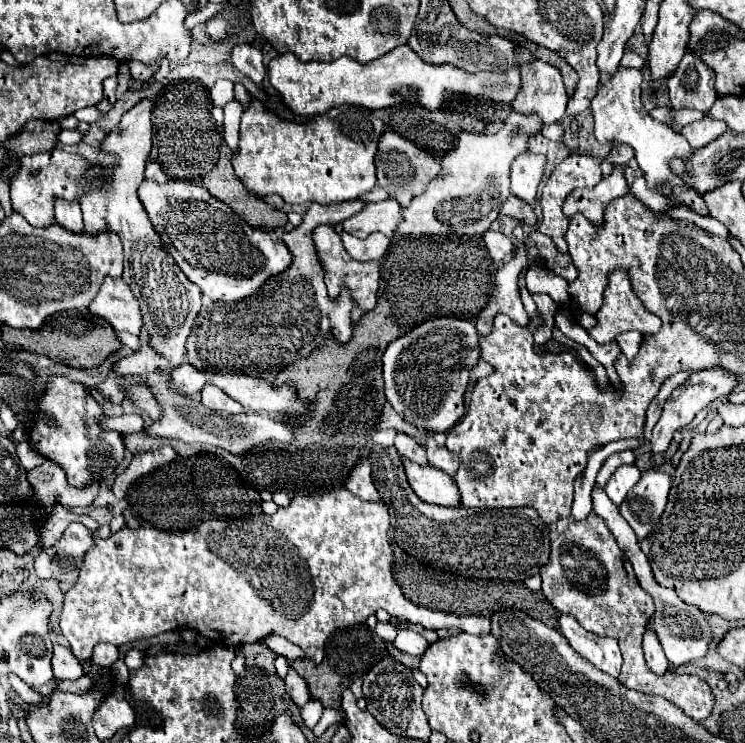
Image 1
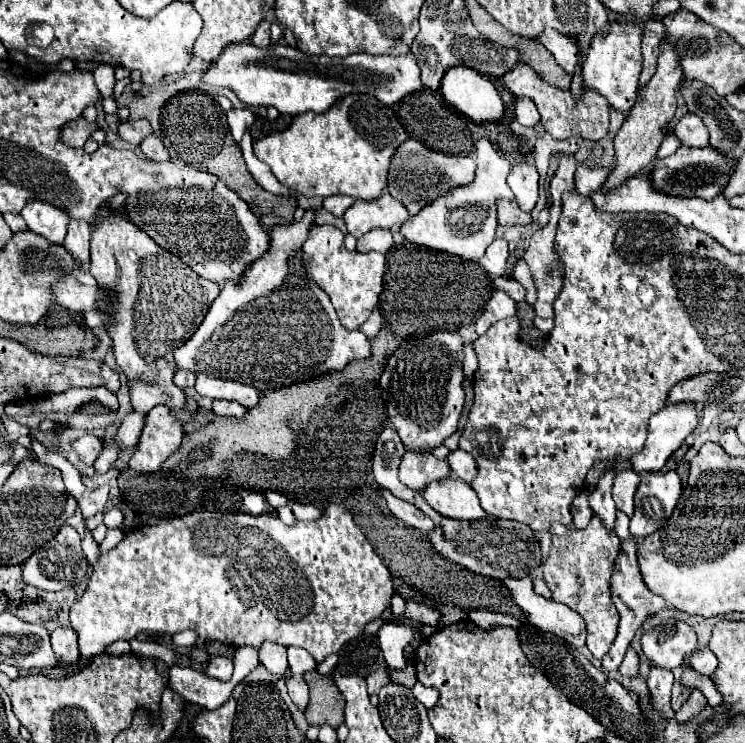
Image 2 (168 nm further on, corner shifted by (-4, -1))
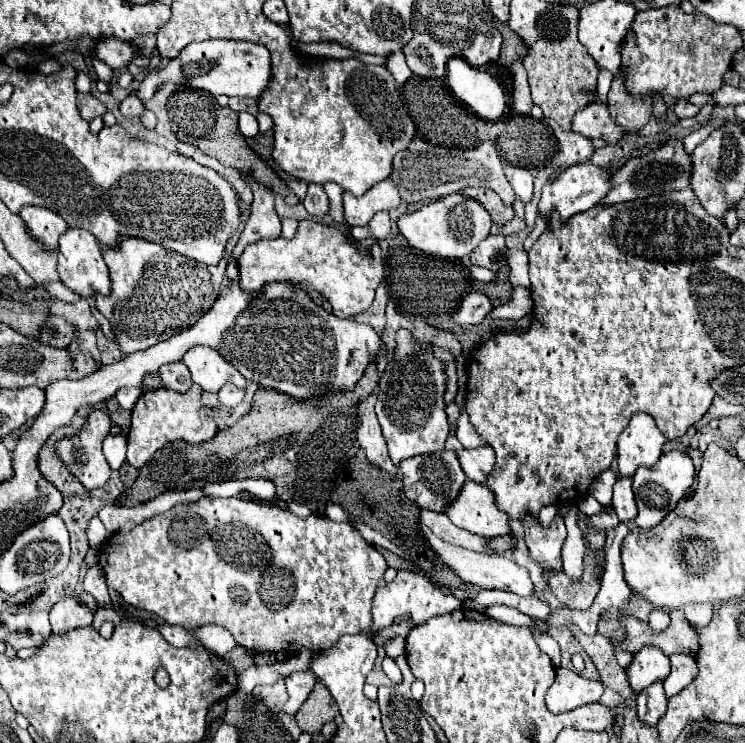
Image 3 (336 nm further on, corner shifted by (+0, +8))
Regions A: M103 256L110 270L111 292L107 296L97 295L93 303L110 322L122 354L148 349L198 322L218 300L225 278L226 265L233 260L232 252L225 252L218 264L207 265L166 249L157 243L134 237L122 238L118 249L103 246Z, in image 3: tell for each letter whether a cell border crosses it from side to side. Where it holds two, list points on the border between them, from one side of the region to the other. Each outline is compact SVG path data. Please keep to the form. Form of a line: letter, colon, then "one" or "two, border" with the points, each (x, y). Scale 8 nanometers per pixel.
A: one

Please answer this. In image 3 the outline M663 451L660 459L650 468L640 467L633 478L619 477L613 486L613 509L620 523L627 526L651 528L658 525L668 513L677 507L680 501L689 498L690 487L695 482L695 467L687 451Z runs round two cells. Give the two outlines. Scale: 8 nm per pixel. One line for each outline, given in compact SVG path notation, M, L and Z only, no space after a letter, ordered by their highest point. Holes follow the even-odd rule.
M663 451L660 459L650 468L640 467L633 476L633 492L638 508L634 525L641 528L651 528L658 525L668 513L677 507L680 501L689 498L690 487L695 482L695 467L687 451Z
M619 477L613 489L614 496L611 505L613 505L618 520L629 527L634 525L635 516L638 516L638 508L633 492L633 478Z

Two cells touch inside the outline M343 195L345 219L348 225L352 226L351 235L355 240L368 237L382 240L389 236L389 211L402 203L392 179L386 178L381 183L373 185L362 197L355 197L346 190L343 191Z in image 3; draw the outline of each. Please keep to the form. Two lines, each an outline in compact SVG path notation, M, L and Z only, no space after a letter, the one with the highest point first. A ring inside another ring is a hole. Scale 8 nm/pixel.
M386 178L381 183L364 193L362 197L343 191L343 209L349 226L366 226L376 213L392 211L402 203L399 191L392 179Z
M380 211L376 213L366 226L354 226L351 229L351 235L355 240L375 237L378 240L385 239L390 234L391 222L389 211Z

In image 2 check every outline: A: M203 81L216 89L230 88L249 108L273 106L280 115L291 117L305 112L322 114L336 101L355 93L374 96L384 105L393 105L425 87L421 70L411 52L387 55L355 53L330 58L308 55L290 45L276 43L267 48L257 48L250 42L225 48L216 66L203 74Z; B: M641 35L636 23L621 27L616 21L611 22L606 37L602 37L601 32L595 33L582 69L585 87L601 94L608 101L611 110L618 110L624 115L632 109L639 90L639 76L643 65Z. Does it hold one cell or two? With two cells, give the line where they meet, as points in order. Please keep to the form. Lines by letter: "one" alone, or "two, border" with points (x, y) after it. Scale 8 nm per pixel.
A: one
B: one

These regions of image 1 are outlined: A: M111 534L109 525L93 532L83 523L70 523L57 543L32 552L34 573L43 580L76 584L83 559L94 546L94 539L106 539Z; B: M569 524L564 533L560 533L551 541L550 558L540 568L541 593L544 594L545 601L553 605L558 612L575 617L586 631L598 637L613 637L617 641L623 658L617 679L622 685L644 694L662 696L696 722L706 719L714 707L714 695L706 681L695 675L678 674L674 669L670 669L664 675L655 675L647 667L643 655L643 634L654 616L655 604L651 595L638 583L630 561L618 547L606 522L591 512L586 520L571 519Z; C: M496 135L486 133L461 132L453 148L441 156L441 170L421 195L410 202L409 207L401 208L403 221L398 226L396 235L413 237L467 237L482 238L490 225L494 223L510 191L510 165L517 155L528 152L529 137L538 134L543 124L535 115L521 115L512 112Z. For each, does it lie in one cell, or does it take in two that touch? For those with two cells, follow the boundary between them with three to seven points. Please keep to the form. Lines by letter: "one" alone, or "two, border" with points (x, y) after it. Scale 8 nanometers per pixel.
A: one
B: one
C: one

